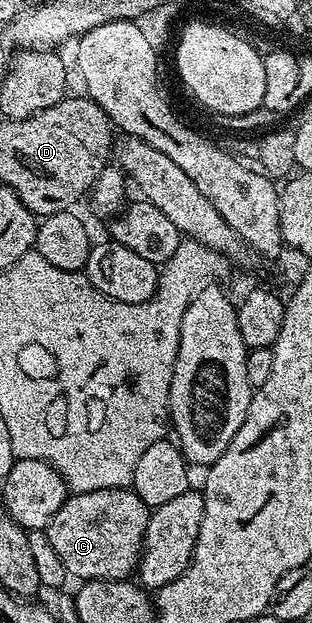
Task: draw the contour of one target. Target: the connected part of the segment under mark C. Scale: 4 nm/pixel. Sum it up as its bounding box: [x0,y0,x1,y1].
[45,487,151,580]

